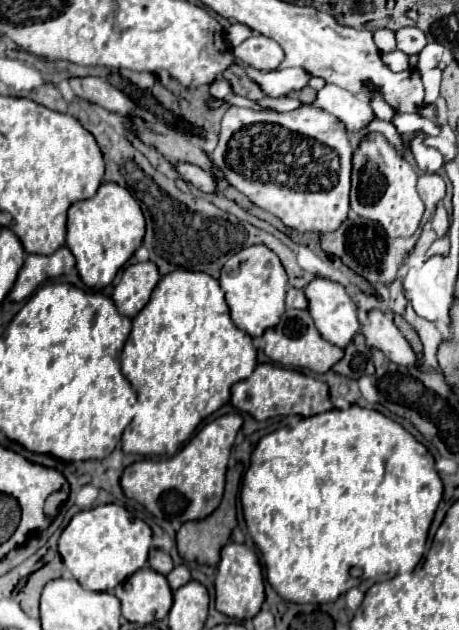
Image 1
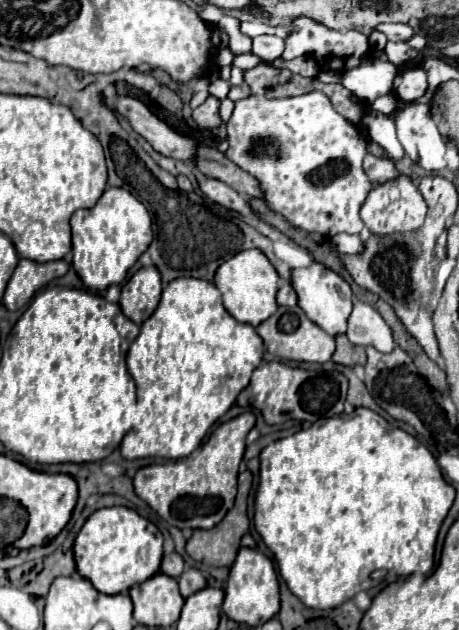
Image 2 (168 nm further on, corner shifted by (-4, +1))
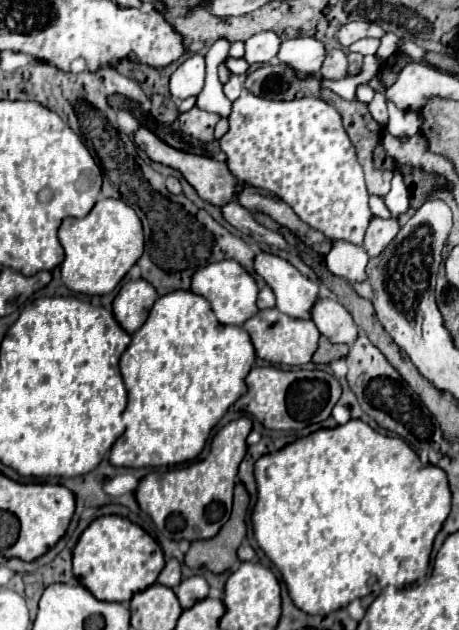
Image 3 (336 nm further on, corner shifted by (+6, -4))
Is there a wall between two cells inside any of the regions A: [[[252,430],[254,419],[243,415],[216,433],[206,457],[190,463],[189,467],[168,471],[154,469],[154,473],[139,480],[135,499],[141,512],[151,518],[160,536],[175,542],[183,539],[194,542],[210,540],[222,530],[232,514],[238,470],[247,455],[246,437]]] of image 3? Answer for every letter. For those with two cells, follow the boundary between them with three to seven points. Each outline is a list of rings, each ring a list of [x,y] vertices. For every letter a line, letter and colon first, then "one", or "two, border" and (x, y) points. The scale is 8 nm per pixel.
A: one

